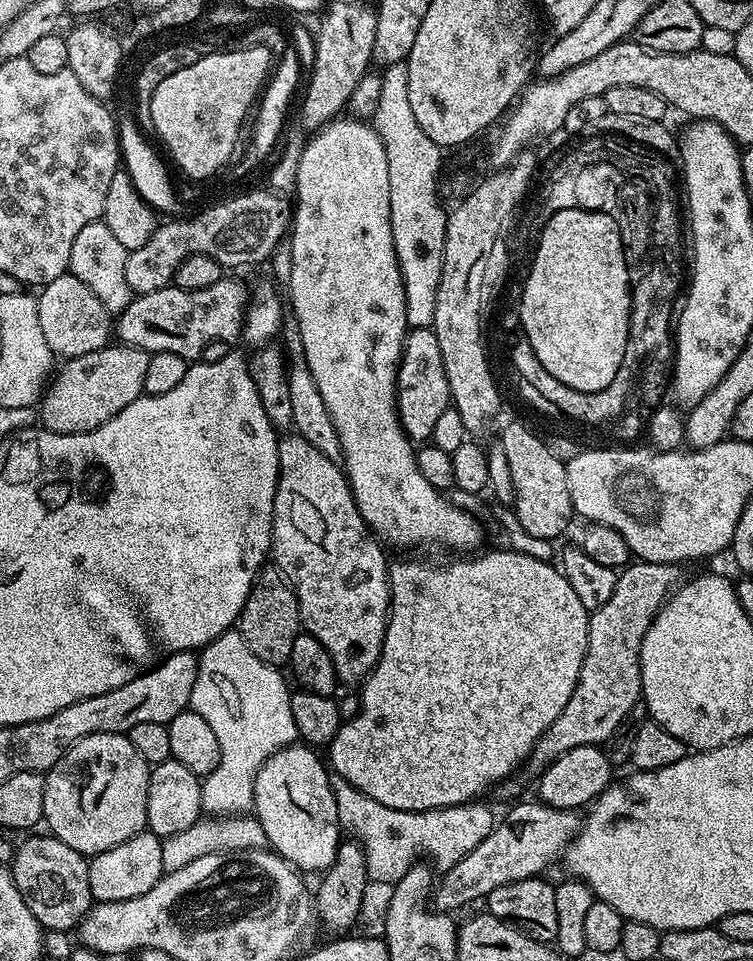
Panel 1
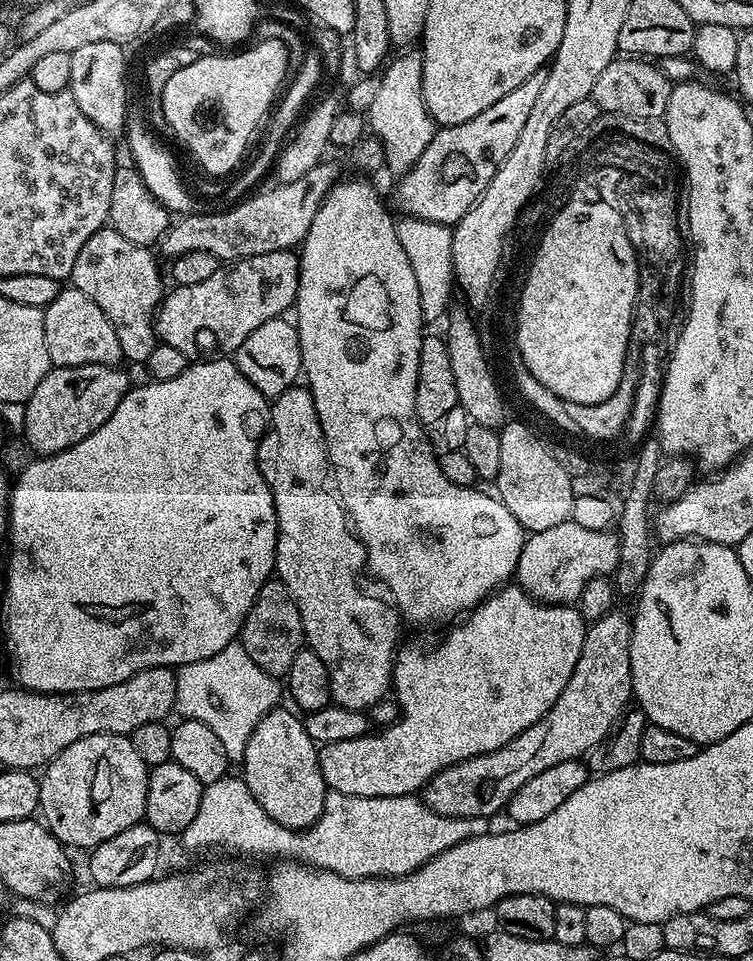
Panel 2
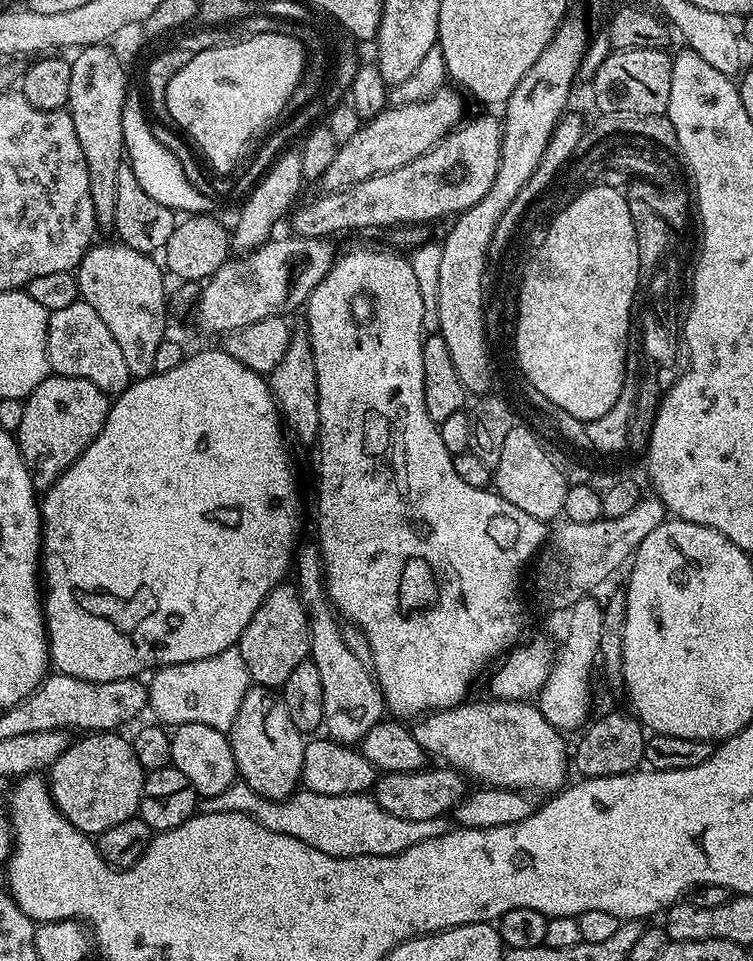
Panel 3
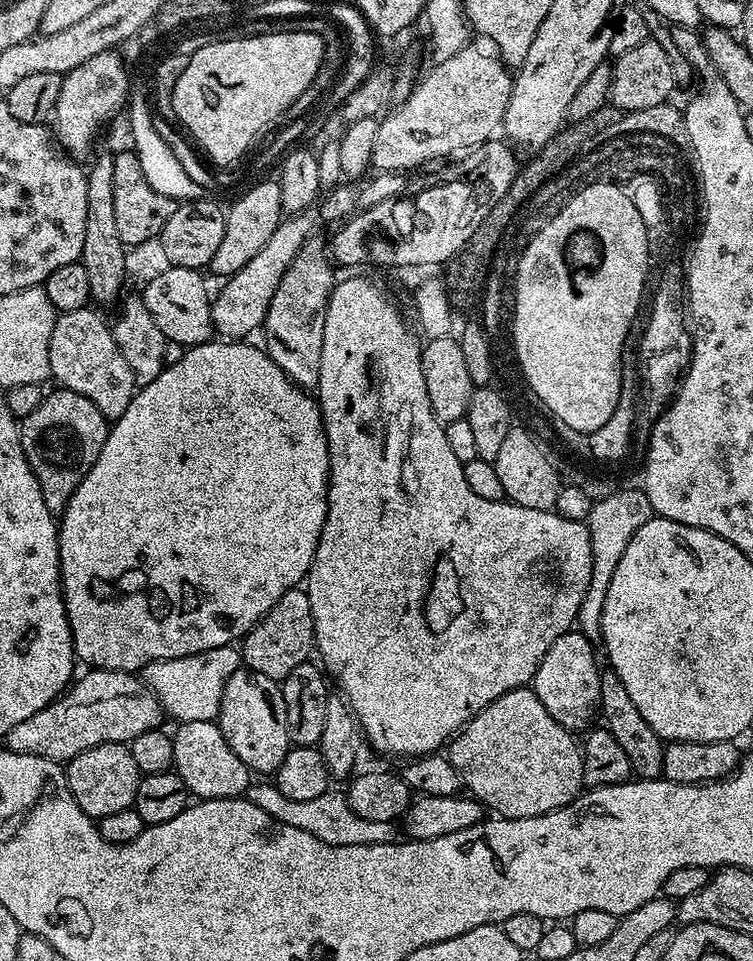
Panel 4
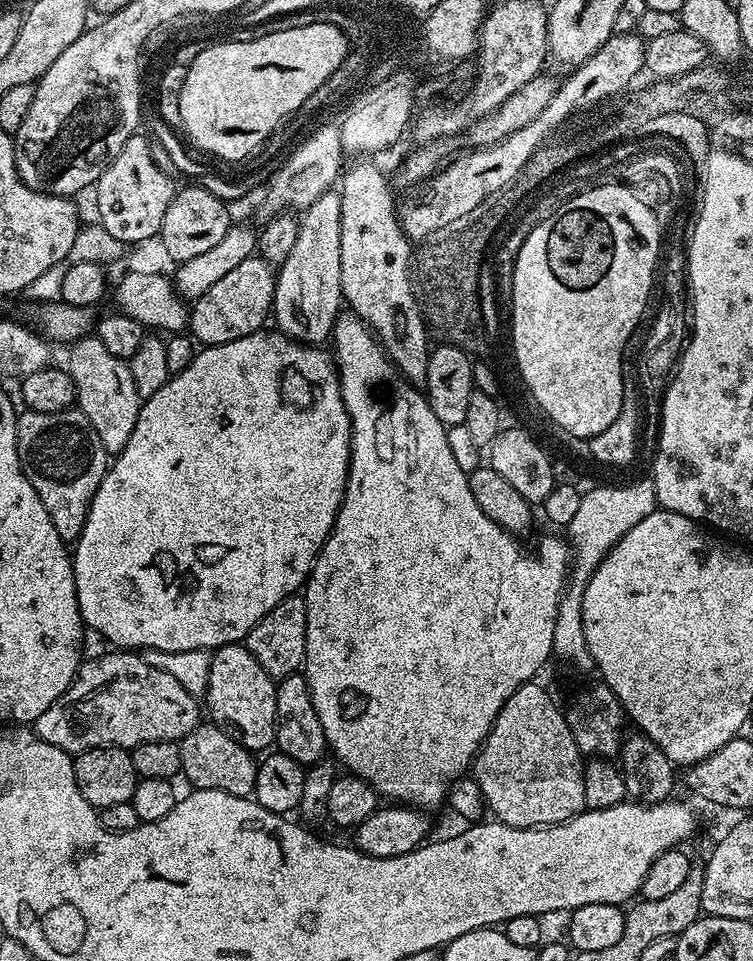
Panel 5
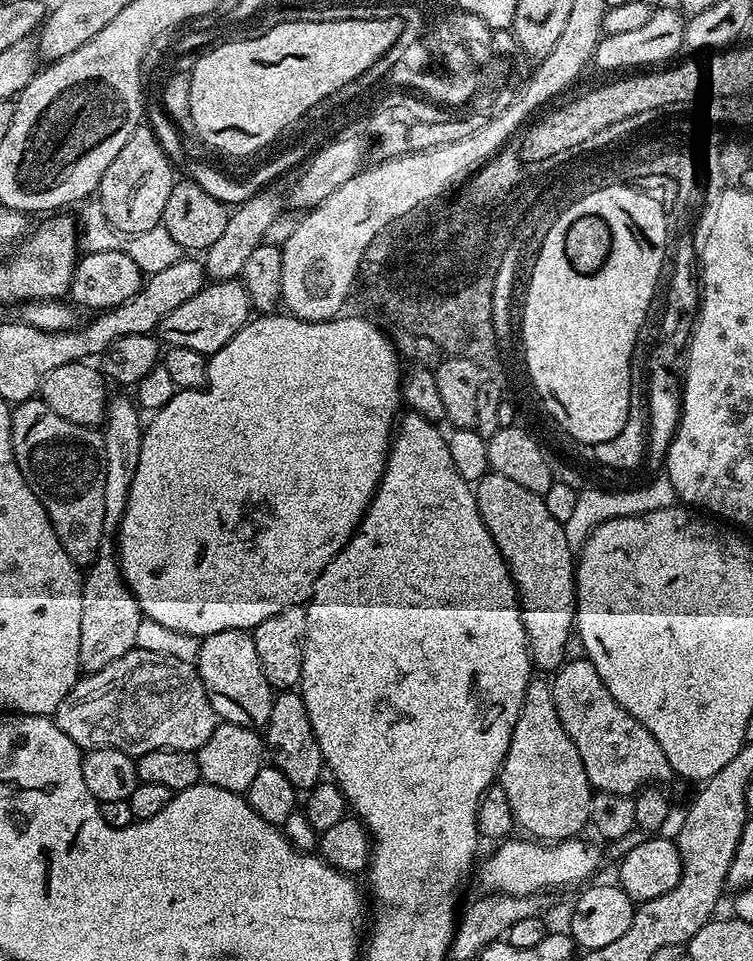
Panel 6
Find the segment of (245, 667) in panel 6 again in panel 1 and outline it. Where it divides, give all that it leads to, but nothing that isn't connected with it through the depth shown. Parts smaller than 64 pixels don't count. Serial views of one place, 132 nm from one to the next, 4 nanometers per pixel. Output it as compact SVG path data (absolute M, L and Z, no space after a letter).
M297 742L266 758L254 782L252 807L271 851L301 873L323 874L336 861L342 829L334 784L331 779L328 781L329 769L312 752L315 751L309 745Z

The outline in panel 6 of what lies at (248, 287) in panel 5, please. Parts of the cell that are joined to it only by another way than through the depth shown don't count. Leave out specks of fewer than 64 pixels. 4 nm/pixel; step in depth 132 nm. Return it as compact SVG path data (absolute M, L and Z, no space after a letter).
M239 279L208 282L194 298L182 302L178 310L170 310L170 314L160 320L158 336L165 345L173 348L187 346L190 350L211 354L226 346L226 342L248 323L253 312L250 298Z

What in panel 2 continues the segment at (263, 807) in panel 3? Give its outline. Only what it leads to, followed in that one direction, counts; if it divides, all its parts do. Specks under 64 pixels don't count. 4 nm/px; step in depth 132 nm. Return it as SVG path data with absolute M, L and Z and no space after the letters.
M229 774L218 778L218 782L204 785L198 814L194 814L190 826L186 826L182 840L188 848L216 848L219 844L225 844L228 848L245 848L248 852L269 852L270 855L276 856L272 858L294 860L307 864L310 868L319 868L321 872L333 872L342 878L375 880L410 874L438 854L450 850L450 846L458 846L458 842L475 836L488 835L488 824L489 821L485 818L446 818L442 814L434 814L434 810L426 807L423 799L415 795L362 798L328 790L324 794L322 814L312 827L287 828L271 820L266 810L258 806L258 802L250 794L250 786L246 786L243 778Z

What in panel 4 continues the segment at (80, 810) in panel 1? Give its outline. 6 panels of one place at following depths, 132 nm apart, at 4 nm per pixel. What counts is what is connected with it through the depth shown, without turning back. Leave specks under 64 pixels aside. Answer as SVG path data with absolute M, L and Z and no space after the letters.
M103 744L90 750L82 750L82 754L67 761L66 771L70 794L74 794L74 802L82 806L87 816L99 818L135 805L142 774L128 744Z

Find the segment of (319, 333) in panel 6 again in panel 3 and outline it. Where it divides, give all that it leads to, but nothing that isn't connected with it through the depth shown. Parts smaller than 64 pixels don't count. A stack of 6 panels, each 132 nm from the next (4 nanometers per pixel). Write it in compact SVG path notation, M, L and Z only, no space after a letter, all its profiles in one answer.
M223 350L216 352L196 352L185 355L184 361L174 370L153 372L150 376L141 376L133 379L125 392L120 393L111 401L108 417L94 442L86 446L86 450L78 457L63 474L53 482L52 487L43 493L40 505L40 525L42 526L42 539L40 541L40 555L42 557L42 607L44 610L44 629L48 631L48 659L51 667L61 676L82 678L86 682L118 682L143 677L157 668L165 668L171 664L182 662L198 662L198 658L210 658L214 654L222 654L222 650L234 648L239 645L242 630L254 618L254 610L262 606L266 594L280 584L285 583L287 574L294 564L294 557L298 551L296 539L300 536L300 492L296 489L296 472L292 469L292 460L288 457L288 448L284 445L285 433L282 431L280 409L276 406L276 399L272 396L269 381L263 375L238 362L238 358L230 358Z

